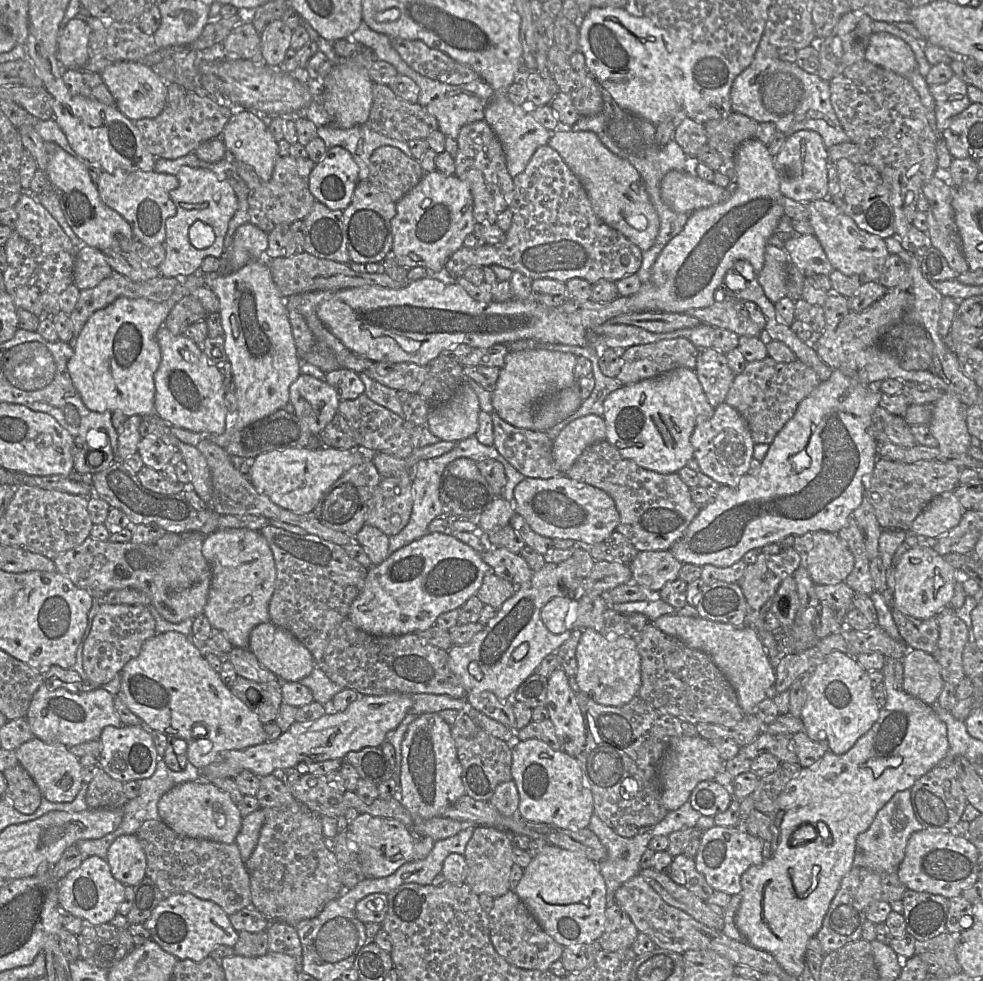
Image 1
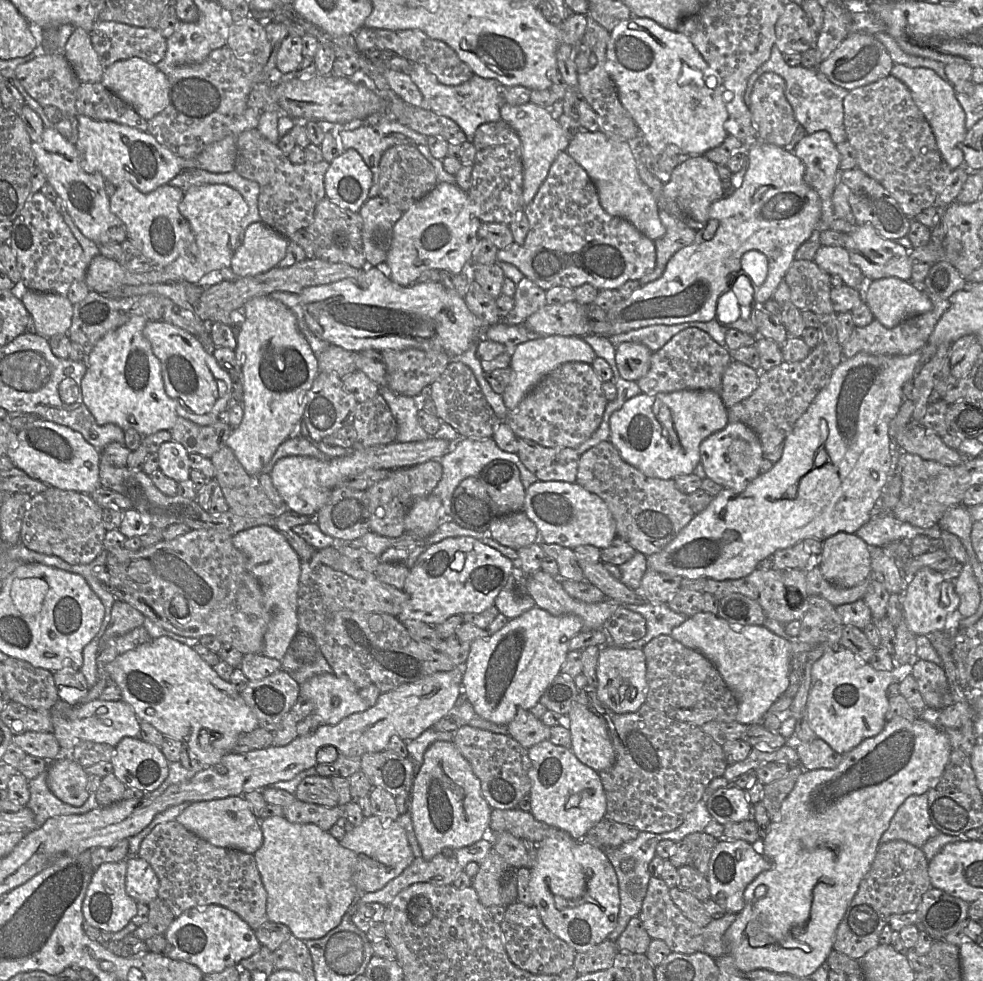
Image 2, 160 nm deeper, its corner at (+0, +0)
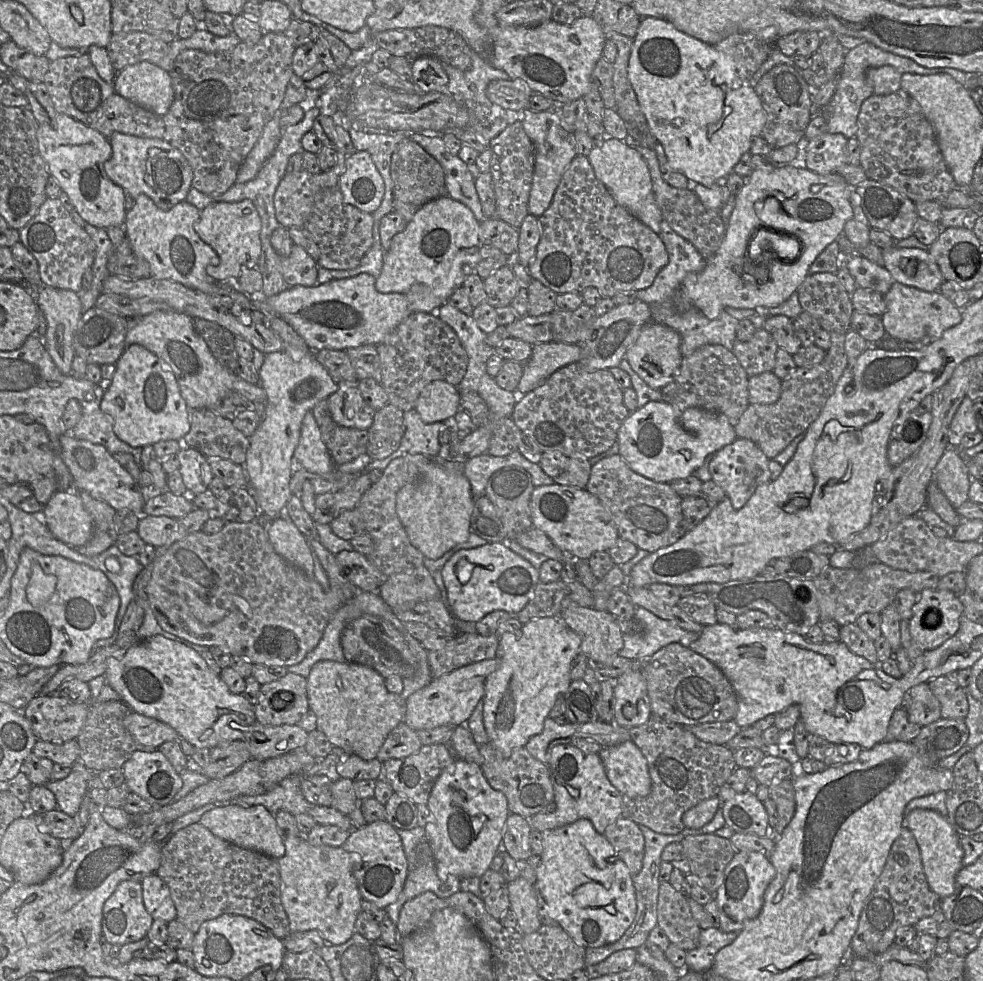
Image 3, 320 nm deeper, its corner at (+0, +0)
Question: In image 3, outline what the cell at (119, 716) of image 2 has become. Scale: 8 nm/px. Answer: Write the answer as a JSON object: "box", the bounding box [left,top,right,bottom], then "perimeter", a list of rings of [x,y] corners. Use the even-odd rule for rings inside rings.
{"box":[124,711,183,749],"perimeter":[[[131,711],[124,719],[124,725],[140,748],[158,749],[167,741],[183,739],[166,723]]]}

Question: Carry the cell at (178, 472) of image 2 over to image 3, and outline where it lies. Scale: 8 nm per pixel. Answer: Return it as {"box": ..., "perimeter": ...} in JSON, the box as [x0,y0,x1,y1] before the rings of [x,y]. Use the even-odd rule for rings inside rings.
{"box":[177,447,214,495],"perimeter":[[[186,447],[177,452],[179,468],[184,485],[190,495],[200,494],[208,489],[214,475],[209,459],[197,449]]]}

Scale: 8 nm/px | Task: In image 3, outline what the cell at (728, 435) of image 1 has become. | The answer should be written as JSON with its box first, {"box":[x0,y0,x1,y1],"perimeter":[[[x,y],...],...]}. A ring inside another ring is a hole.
{"box":[709,438,770,509],"perimeter":[[[736,438],[712,455],[709,472],[712,480],[720,486],[735,509],[742,508],[756,489],[770,481],[769,459],[757,444],[746,438]]]}

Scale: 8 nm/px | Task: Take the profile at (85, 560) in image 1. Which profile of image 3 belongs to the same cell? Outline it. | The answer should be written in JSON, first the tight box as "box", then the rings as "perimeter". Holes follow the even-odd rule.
{"box":[146,521,366,667],"perimeter":[[[257,521],[248,523],[227,522],[217,533],[208,534],[198,531],[177,540],[167,548],[158,562],[155,559],[153,560],[151,578],[146,586],[149,606],[163,630],[197,645],[207,647],[217,646],[231,656],[242,657],[253,665],[262,664],[265,666],[286,667],[300,663],[318,645],[332,616],[361,592],[366,591],[361,590],[349,581],[344,583],[344,585],[334,585],[332,589],[325,591],[315,578],[310,578],[303,570],[293,566],[275,552],[269,541],[265,527]]]}

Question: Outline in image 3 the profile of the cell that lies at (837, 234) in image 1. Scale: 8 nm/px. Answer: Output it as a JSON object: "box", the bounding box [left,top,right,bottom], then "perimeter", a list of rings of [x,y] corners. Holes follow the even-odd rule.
{"box":[882,248,945,291],"perimeter":[[[919,248],[882,249],[884,267],[895,281],[925,291],[938,291],[945,278],[930,254]]]}

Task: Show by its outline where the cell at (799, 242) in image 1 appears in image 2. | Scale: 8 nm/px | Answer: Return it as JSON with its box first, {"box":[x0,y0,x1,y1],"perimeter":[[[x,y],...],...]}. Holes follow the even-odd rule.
{"box":[813,245,869,294],"perimeter":[[[821,245],[813,261],[828,274],[839,275],[846,286],[856,288],[861,294],[865,293],[869,281],[861,269],[851,262],[846,248]]]}

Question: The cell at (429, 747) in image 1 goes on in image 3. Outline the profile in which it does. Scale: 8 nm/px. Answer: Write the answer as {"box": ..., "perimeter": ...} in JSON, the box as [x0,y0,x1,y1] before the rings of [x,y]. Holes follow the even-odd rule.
{"box":[424,758,510,881],"perimeter":[[[456,758],[435,782],[427,807],[431,813],[424,827],[425,838],[439,878],[445,881],[450,875],[482,877],[502,844],[510,814],[506,796],[491,787],[480,766]]]}

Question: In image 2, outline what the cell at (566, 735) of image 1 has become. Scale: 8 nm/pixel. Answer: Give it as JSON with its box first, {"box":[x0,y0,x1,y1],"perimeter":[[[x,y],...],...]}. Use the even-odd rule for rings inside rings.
{"box":[567,701,616,772],"perimeter":[[[576,701],[567,714],[571,733],[571,750],[585,765],[597,772],[611,768],[616,754],[603,720]]]}

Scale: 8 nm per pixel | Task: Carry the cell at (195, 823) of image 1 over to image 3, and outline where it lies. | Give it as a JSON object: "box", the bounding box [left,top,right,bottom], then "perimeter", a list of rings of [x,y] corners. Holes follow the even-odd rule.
{"box":[199,804,285,859],"perimeter":[[[229,804],[216,806],[204,813],[199,823],[215,836],[240,848],[253,850],[274,859],[280,859],[285,855],[284,839],[280,834],[274,815],[262,805],[242,806]]]}

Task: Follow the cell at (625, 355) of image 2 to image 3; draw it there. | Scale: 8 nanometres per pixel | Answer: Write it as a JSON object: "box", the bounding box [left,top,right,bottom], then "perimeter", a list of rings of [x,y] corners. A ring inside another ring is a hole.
{"box":[626,321,683,390],"perimeter":[[[652,321],[640,330],[626,352],[626,358],[633,370],[656,390],[661,390],[678,375],[683,357],[679,333],[666,325]]]}

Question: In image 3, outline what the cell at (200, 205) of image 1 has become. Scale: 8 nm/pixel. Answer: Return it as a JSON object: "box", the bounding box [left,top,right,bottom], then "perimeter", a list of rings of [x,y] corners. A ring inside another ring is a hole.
{"box":[194,200,262,281],"perimeter":[[[251,200],[210,204],[200,210],[200,216],[194,224],[194,229],[198,236],[219,256],[218,265],[206,267],[207,274],[216,281],[228,281],[228,278],[237,278],[242,270],[257,267],[262,254],[261,220]]]}

